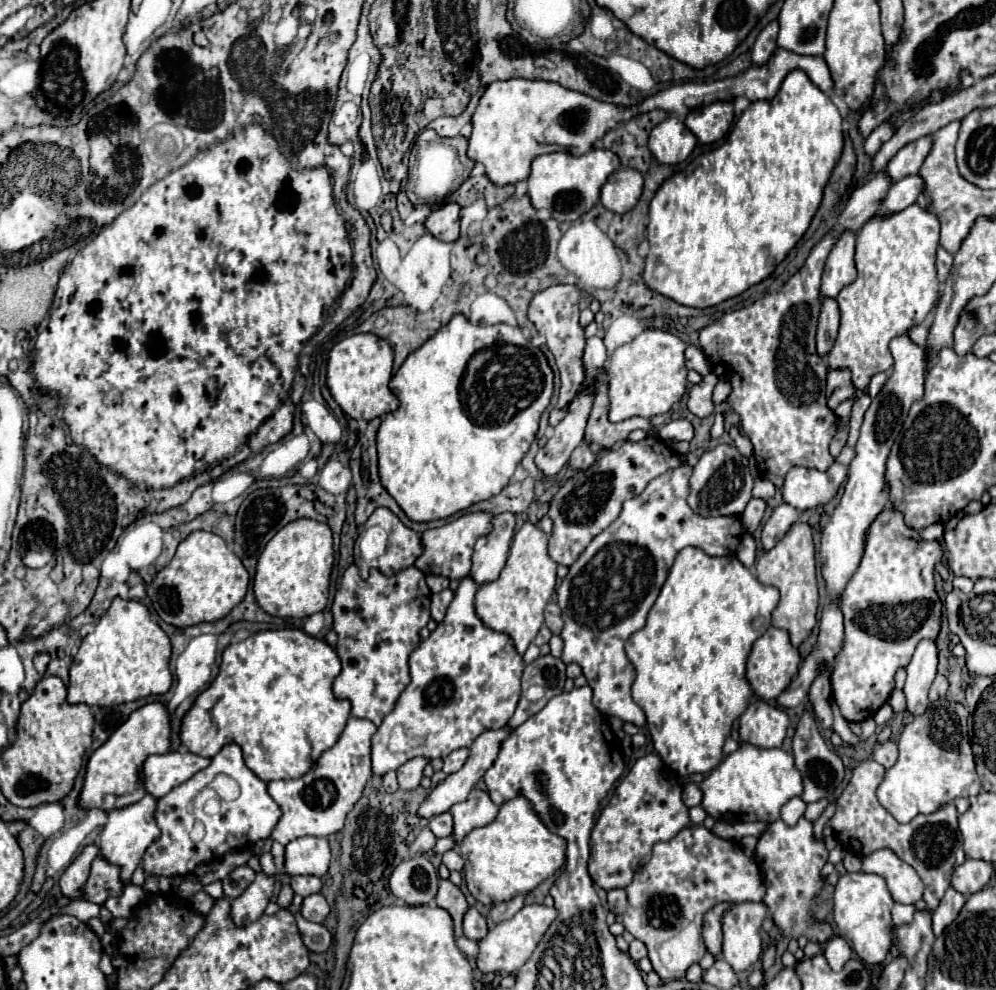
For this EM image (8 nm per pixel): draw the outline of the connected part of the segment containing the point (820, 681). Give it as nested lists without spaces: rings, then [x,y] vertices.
[[[824,666],[820,668],[816,680],[812,682],[810,686],[810,692],[808,692],[808,700],[812,700],[812,706],[814,706],[814,714],[816,714],[816,720],[822,728],[830,728],[832,730],[832,722],[834,722],[834,716],[832,716],[832,710],[830,710],[830,700],[832,696],[832,686],[830,686],[830,670]]]

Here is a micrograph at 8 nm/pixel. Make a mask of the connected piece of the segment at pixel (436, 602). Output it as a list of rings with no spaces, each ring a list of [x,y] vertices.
[[[442,590],[442,592],[438,592],[438,594],[432,596],[432,618],[436,622],[440,622],[444,618],[446,608],[452,602],[452,598],[454,598],[454,592],[452,590]]]

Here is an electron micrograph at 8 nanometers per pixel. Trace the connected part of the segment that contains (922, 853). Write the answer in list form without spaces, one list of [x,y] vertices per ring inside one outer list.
[[[866,760],[858,764],[852,772],[852,778],[838,798],[838,808],[834,818],[828,822],[836,830],[840,842],[862,856],[872,854],[880,848],[892,848],[904,862],[908,862],[926,884],[924,900],[930,910],[934,910],[944,892],[950,888],[950,878],[956,868],[956,864],[962,864],[966,860],[966,854],[962,850],[962,836],[958,828],[958,812],[954,804],[944,804],[932,814],[918,814],[908,824],[900,824],[894,820],[894,816],[882,808],[882,804],[876,798],[876,788],[884,776],[886,768],[874,760]]]

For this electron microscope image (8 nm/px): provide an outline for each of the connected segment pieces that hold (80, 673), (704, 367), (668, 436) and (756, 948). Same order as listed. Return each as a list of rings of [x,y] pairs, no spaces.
[[[114,598],[108,612],[90,632],[70,668],[68,704],[84,702],[88,706],[112,706],[132,702],[144,696],[166,694],[172,684],[170,674],[170,638],[150,618],[140,600]]]
[[[688,346],[688,348],[686,348],[686,366],[688,366],[690,370],[700,372],[702,376],[706,376],[706,374],[710,372],[710,364],[708,364],[704,352],[702,352],[698,346]]]
[[[678,418],[664,424],[660,430],[656,430],[656,434],[662,440],[688,440],[690,442],[694,436],[694,428],[686,418]]]
[[[762,902],[734,904],[734,908],[724,914],[722,956],[732,966],[734,972],[748,970],[760,958],[762,954],[760,926],[766,914],[768,906]]]

